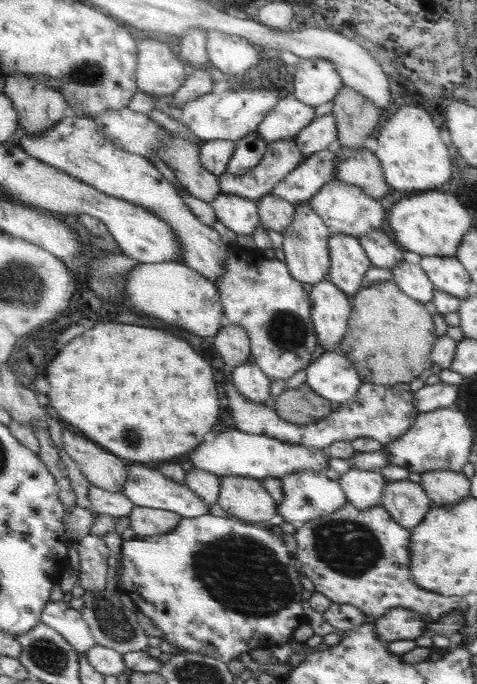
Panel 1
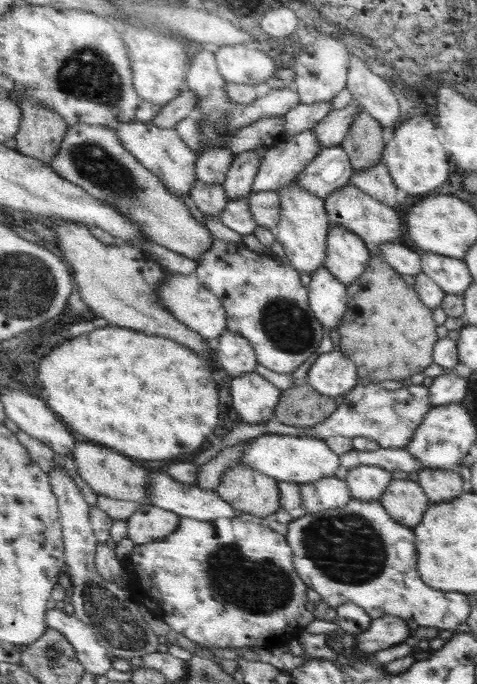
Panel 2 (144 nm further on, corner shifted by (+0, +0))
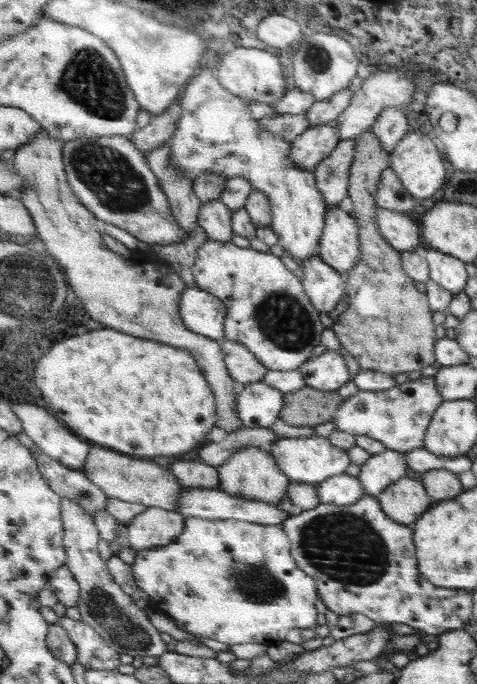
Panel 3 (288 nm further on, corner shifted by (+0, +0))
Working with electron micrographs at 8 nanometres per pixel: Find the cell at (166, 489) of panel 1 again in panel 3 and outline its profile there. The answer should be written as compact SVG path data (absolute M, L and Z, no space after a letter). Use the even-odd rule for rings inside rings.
M183 488L181 496L179 496L177 512L181 512L185 518L241 520L241 522L253 522L253 524L265 524L265 526L275 526L275 524L281 524L281 522L289 520L289 516L281 508L277 508L273 504L237 498L237 496L231 496L229 492L225 492L221 488Z

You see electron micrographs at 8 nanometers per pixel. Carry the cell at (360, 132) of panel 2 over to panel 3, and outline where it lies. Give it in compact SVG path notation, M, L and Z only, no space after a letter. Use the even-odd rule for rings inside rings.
M373 130L363 132L355 142L357 152L351 168L349 198L359 218L363 260L359 260L359 266L345 278L351 304L347 312L341 312L341 316L337 318L333 332L339 338L341 346L345 346L357 358L361 372L383 370L393 376L417 372L437 362L439 336L433 322L435 310L431 310L427 294L417 290L413 280L407 276L407 270L403 268L403 254L393 248L389 240L379 232L375 216L377 192L383 180L383 172L391 168L391 154L383 148L381 138Z

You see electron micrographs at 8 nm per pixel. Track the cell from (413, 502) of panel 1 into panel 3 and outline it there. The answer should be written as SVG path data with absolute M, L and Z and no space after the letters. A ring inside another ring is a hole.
M401 478L399 482L385 488L385 492L379 496L379 502L383 504L387 516L405 526L413 524L427 508L433 506L427 486L411 478Z

